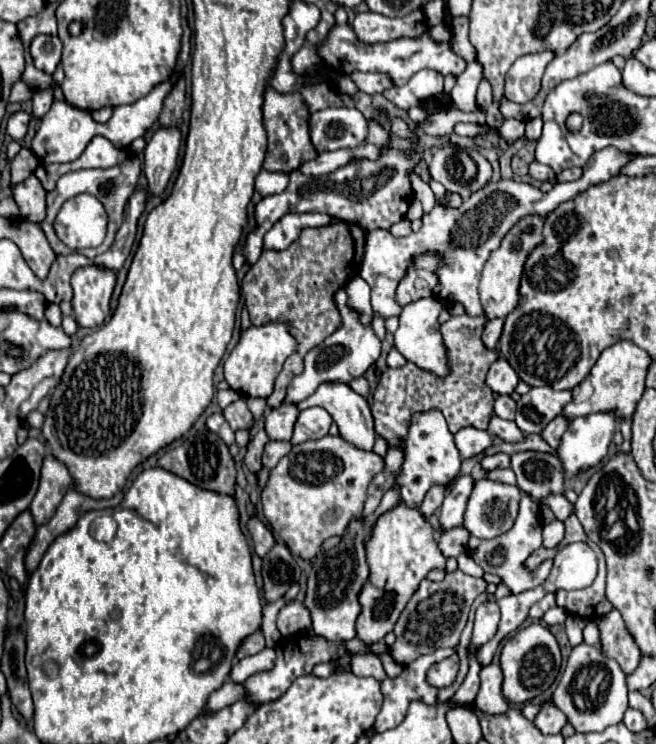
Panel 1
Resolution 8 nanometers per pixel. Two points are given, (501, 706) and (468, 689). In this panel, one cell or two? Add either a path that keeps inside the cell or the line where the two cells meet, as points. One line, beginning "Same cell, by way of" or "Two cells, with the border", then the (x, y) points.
Two cells, with the border (472, 706), (474, 697), (477, 696), (477, 692), (480, 686), (480, 679), (478, 679), (478, 673), (481, 671), (482, 665)

